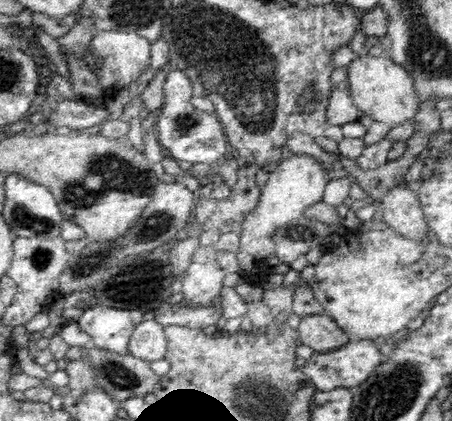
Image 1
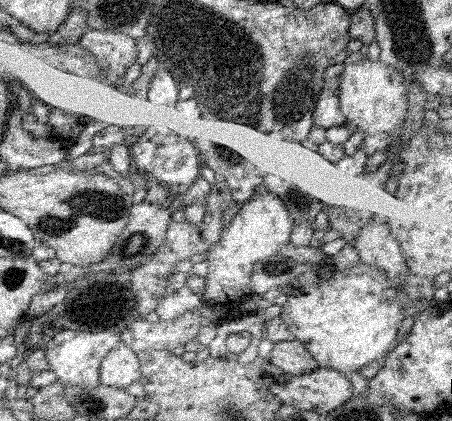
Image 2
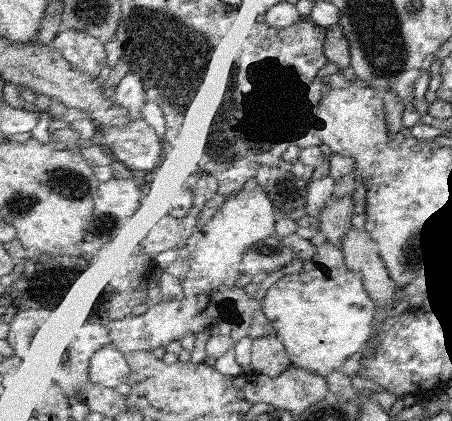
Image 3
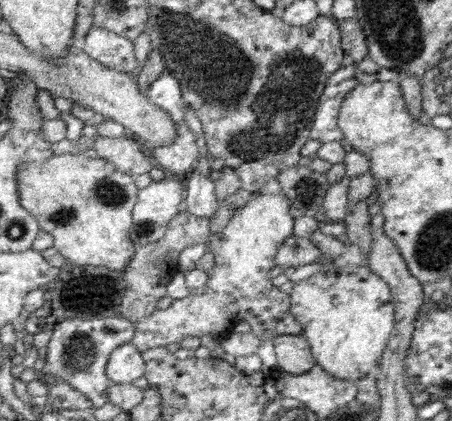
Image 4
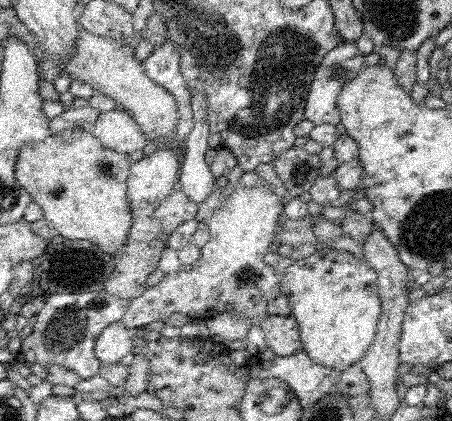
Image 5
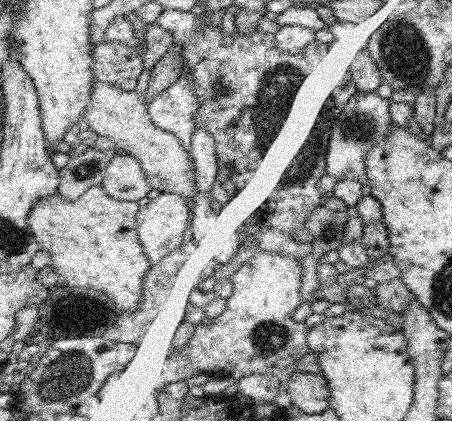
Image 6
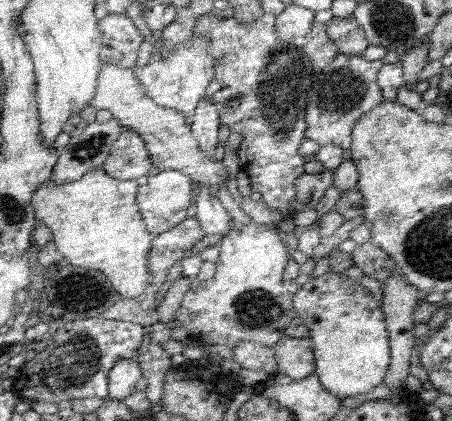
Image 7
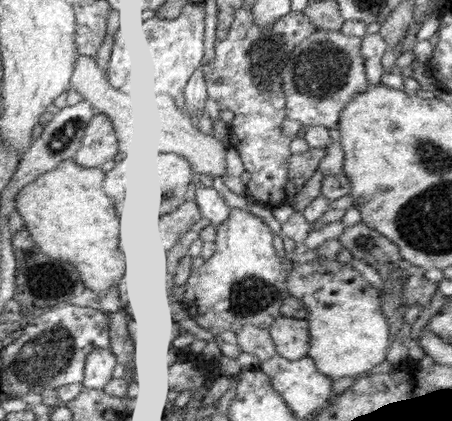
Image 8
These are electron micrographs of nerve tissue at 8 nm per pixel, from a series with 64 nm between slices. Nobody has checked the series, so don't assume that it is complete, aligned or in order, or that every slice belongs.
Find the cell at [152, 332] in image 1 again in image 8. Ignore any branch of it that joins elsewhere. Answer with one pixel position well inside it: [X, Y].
[100, 365]

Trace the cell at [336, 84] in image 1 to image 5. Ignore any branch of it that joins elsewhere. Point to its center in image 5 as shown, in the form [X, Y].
[339, 67]

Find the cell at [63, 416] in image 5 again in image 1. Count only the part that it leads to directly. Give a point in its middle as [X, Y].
[96, 410]

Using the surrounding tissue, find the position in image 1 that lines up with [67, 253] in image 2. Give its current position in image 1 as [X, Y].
[94, 232]

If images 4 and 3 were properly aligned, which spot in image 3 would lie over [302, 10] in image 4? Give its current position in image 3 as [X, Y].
[282, 14]

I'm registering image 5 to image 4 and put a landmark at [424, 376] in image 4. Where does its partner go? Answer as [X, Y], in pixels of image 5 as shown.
[412, 359]

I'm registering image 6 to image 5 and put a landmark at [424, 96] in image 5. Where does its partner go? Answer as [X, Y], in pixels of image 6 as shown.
[446, 149]

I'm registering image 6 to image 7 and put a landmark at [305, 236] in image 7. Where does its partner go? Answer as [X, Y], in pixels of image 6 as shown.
[325, 274]

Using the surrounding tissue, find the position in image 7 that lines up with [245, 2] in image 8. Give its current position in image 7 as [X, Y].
[263, 21]

